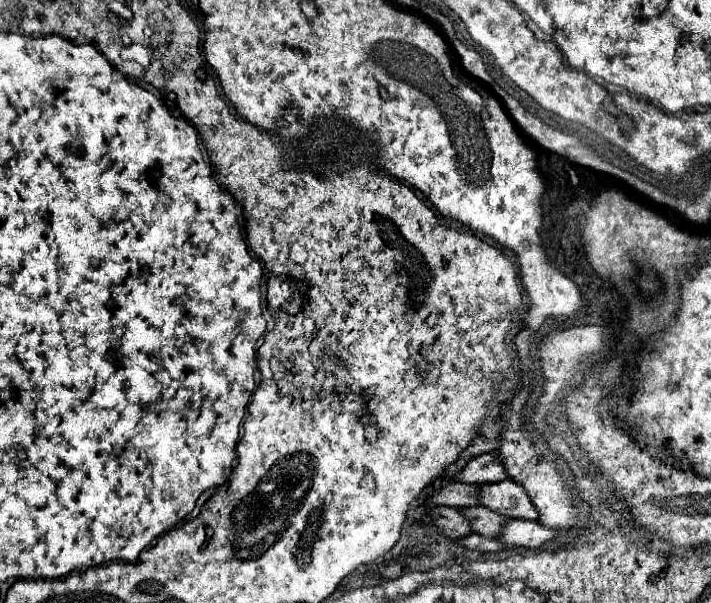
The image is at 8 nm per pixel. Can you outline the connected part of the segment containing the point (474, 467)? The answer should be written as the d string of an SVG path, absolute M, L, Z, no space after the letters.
M493 453L473 457L455 477L453 481L467 483L467 485L483 485L483 483L497 483L507 479L503 465L495 459Z

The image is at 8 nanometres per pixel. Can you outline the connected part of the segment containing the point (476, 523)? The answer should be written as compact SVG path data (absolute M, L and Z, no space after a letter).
M481 505L465 507L465 509L459 509L459 511L469 519L469 525L471 525L473 533L495 539L503 529L505 517L501 517L501 515L497 515L497 513L489 511L489 509L483 509Z

